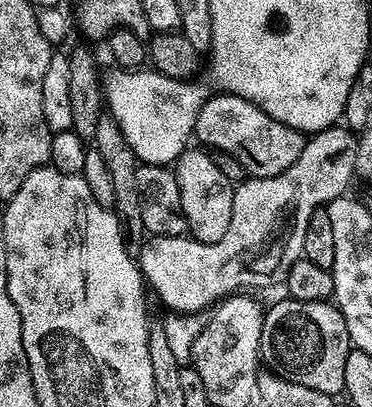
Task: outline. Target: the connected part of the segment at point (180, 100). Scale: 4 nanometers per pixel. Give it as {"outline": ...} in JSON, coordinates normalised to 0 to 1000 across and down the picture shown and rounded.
{"outline":[[[301,167],[301,179],[274,192],[274,233],[282,241],[282,268],[293,285],[309,295],[315,312],[325,312],[325,332],[336,332],[336,351],[347,351],[347,361],[363,373],[366,386],[387,405],[444,405],[457,408],[470,398],[487,378],[492,378],[497,359],[505,354],[503,334],[511,339],[524,324],[524,295],[535,280],[535,268],[546,258],[548,241],[535,238],[535,229],[524,219],[503,219],[508,214],[503,199],[478,199],[462,189],[430,189],[425,184],[403,184],[406,189],[382,189],[387,182],[374,174],[347,170]]]}

